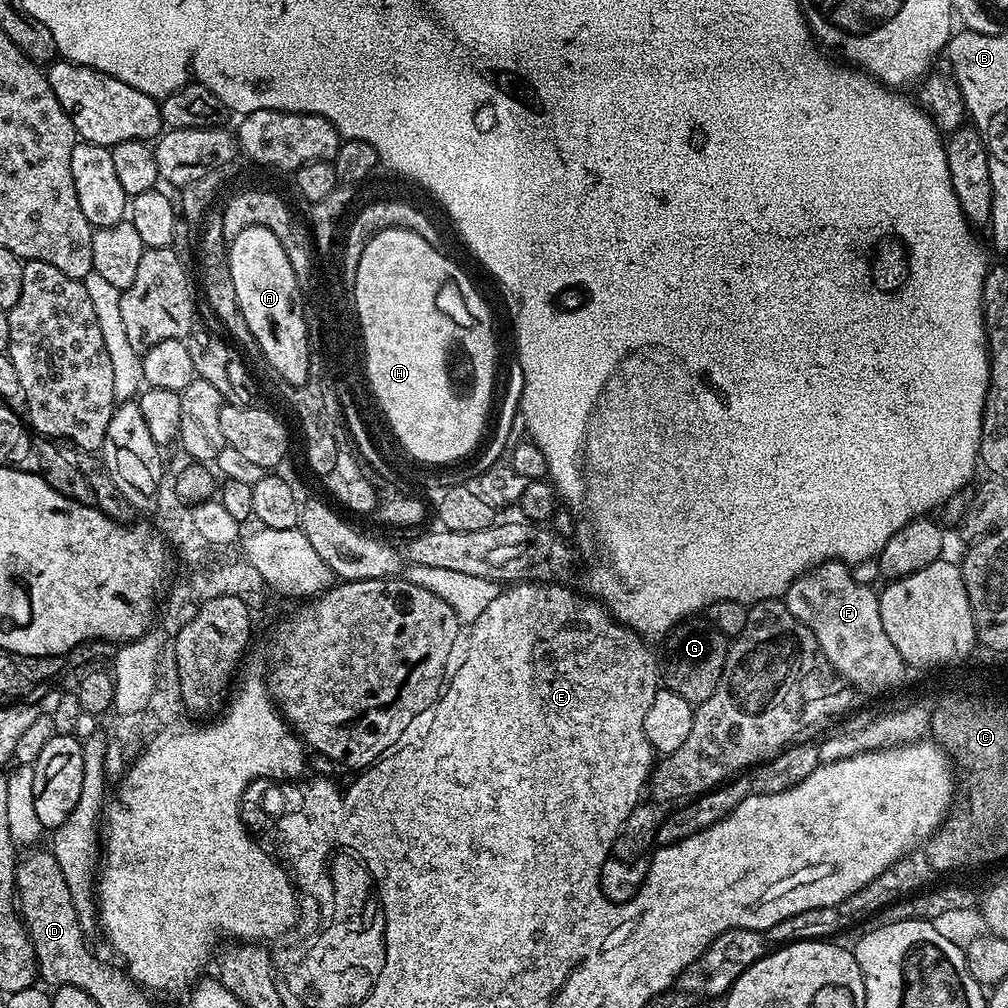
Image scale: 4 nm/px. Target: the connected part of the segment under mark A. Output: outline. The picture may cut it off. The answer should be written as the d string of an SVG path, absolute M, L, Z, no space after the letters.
M250 226L249 229L243 230L242 233L238 234L236 238L230 241L228 246L228 261L230 262L230 275L234 278L234 290L238 293L238 306L242 310L242 318L246 318L246 326L248 332L254 334L256 339L256 347L259 355L264 355L264 360L273 368L271 371L275 373L277 377L281 376L289 386L296 386L300 382L303 374L310 370L310 358L302 356L302 318L303 318L303 304L304 297L302 295L302 289L300 290L301 281L298 279L294 272L293 266L290 264L290 260L286 256L286 251L282 250L282 245L278 242L278 238L270 232L270 230L263 228L262 226Z

